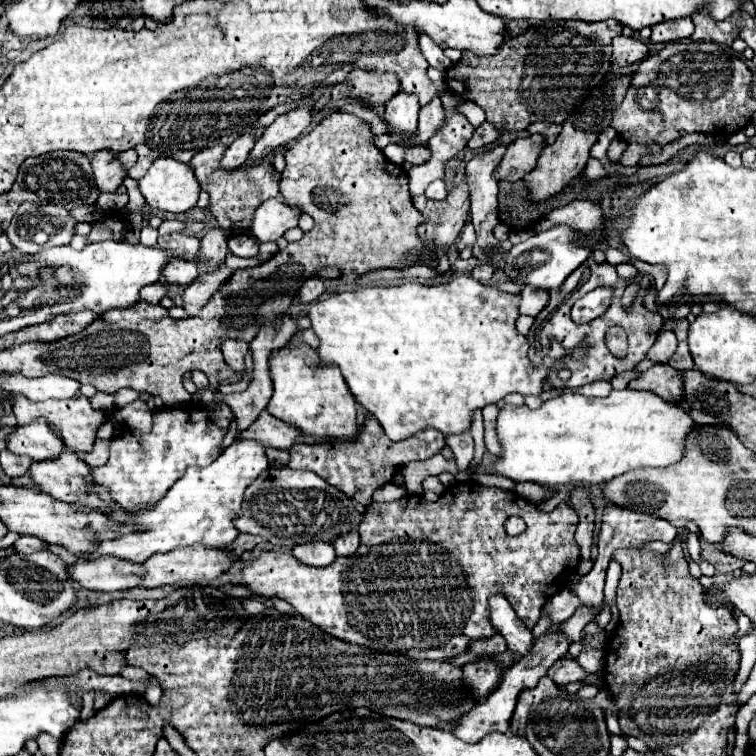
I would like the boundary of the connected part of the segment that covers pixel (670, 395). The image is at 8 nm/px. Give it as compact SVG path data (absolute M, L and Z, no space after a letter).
M655 364L645 374L629 382L633 390L649 390L665 400L679 400L683 396L683 374L673 370L669 364Z

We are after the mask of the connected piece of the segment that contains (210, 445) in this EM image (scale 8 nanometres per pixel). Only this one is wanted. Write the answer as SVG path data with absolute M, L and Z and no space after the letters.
M177 406L177 408L161 408L157 412L153 412L153 430L151 434L141 434L139 430L127 430L127 434L117 436L111 440L109 444L109 462L105 466L93 468L93 482L103 484L105 488L109 488L111 498L123 508L125 512L137 512L137 508L147 508L145 504L153 506L157 504L167 490L173 486L175 480L179 480L185 474L185 468L195 464L195 466L207 466L213 462L213 458L217 458L217 454L221 452L221 440L227 432L221 430L211 418L205 406Z

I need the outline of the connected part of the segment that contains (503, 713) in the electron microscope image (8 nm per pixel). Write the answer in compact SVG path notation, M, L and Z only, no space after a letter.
M551 624L551 628L539 636L531 648L531 652L527 656L523 656L521 660L517 660L517 664L509 670L503 672L501 676L501 682L499 686L487 696L487 700L479 706L475 706L469 714L465 714L459 724L455 726L453 734L459 738L459 740L467 740L467 742L477 742L481 740L483 736L487 736L489 732L507 732L509 730L509 722L511 722L511 716L513 716L513 710L515 710L515 704L517 704L517 696L521 690L525 688L533 688L537 686L537 682L547 674L547 670L567 654L567 648L569 648L571 640L559 630L557 624Z

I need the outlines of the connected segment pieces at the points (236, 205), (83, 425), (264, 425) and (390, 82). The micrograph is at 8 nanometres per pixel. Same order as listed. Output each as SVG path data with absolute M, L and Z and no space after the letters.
M213 139L213 142L199 150L193 160L191 166L197 174L197 180L201 182L201 188L209 192L211 196L211 212L217 218L219 226L223 230L227 230L227 220L233 224L231 232L241 232L241 230L249 230L251 222L253 222L253 212L257 210L257 206L261 202L265 202L267 198L275 198L279 194L279 174L273 172L269 176L259 178L257 174L247 174L243 176L243 172L237 170L219 170L219 156L223 156L227 146L218 139Z
M17 396L15 404L13 404L13 412L15 412L19 426L29 424L29 422L37 420L39 416L43 416L51 424L51 428L63 436L65 446L75 452L91 452L93 444L97 440L97 430L109 420L107 412L93 410L89 404L89 398L85 398L85 396L69 398L69 400L45 400L45 402L31 402L25 396Z
M267 410L251 424L249 430L241 432L245 438L253 438L261 442L265 448L279 448L279 450L289 450L293 444L297 444L297 438L301 436L301 430L293 424L285 424L271 416Z
M351 70L345 82L333 86L331 98L335 102L339 98L353 98L369 104L385 104L399 92L399 88L401 84L391 72L375 74L365 70Z

